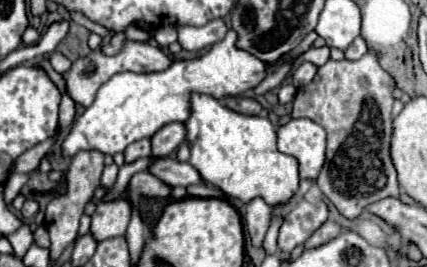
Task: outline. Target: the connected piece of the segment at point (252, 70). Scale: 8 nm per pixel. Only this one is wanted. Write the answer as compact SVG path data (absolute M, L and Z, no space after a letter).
M229 30L227 36L201 58L173 62L167 70L155 74L115 74L99 88L93 104L85 108L85 112L79 114L71 124L71 130L61 142L61 156L75 158L79 152L91 150L99 150L101 154L111 156L123 152L131 142L151 138L161 126L187 120L189 94L199 92L209 94L213 98L243 94L245 90L255 88L269 72L273 72L285 60L289 60L289 56L285 56L273 66L265 66L249 52L235 48L235 32Z

